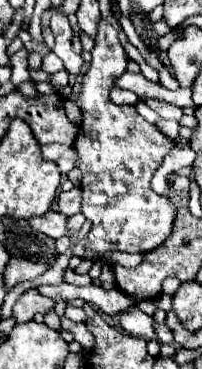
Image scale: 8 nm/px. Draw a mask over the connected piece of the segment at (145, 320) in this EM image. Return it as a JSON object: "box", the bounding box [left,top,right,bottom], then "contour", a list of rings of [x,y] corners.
{"box":[120,307,156,341],"contour":[[[128,307],[122,317],[120,317],[120,325],[124,331],[128,331],[130,335],[136,337],[144,337],[146,341],[156,339],[156,331],[154,331],[154,319],[146,313],[142,313],[138,307]]]}

